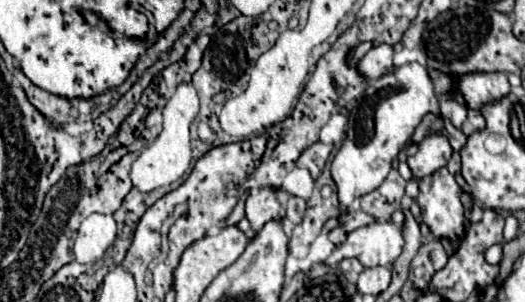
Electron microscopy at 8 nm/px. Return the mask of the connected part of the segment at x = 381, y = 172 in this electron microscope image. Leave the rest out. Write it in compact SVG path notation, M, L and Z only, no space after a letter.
M419 62L403 64L393 74L369 82L363 98L349 112L347 136L331 162L331 176L337 184L339 208L343 214L349 212L355 200L373 192L387 178L393 160L409 142L413 130L427 112L437 114L439 100L435 96L433 82L427 76L427 68Z

